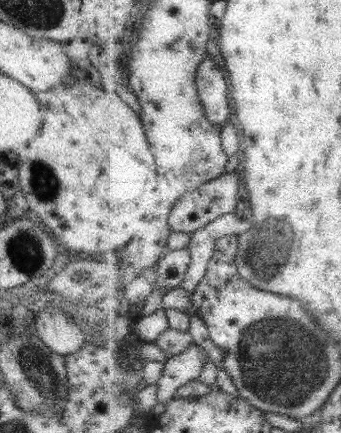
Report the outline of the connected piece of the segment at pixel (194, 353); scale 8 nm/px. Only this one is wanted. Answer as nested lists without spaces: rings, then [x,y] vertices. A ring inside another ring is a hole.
[[[193,346],[185,353],[170,358],[166,363],[164,377],[158,384],[158,399],[169,403],[176,398],[178,390],[204,373],[204,365],[208,363],[208,353],[202,347]]]

